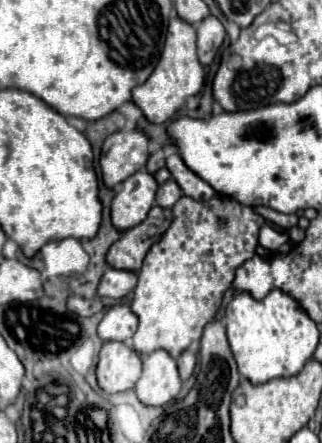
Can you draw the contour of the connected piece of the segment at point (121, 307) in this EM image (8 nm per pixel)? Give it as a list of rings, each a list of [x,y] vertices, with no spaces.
[[[116,304],[104,314],[98,326],[98,336],[104,342],[114,340],[126,342],[134,336],[136,328],[138,328],[138,316],[132,312],[132,308],[128,304]]]

